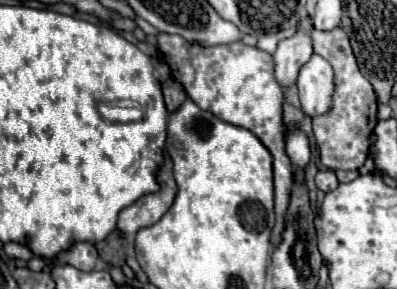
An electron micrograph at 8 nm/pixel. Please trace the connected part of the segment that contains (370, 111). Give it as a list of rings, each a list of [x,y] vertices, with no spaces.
[[[335,27],[331,31],[319,31],[311,29],[311,43],[313,51],[327,59],[335,71],[335,95],[333,95],[333,107],[323,117],[313,119],[313,135],[319,145],[319,151],[323,151],[321,163],[327,169],[359,169],[365,163],[367,151],[369,151],[369,135],[377,125],[377,97],[371,87],[371,83],[361,75],[355,55],[351,51],[351,43],[343,27]]]

